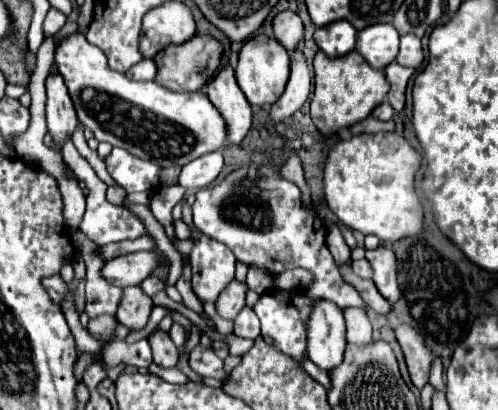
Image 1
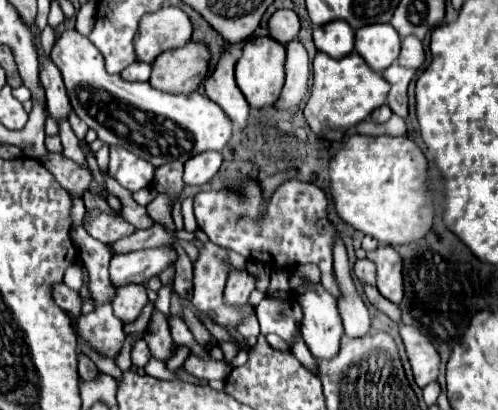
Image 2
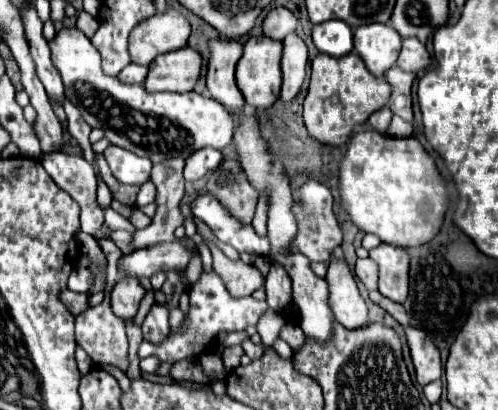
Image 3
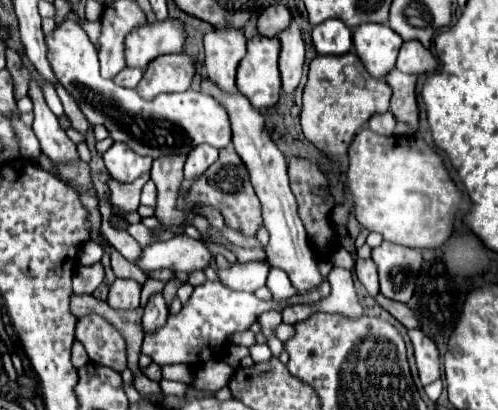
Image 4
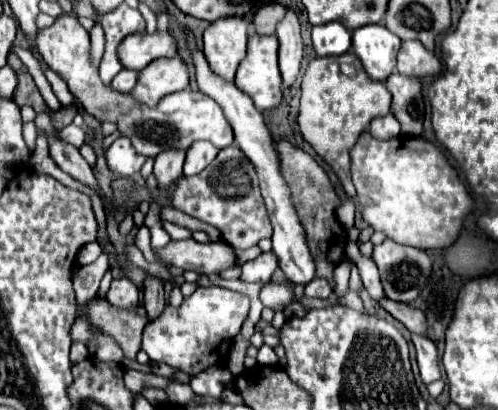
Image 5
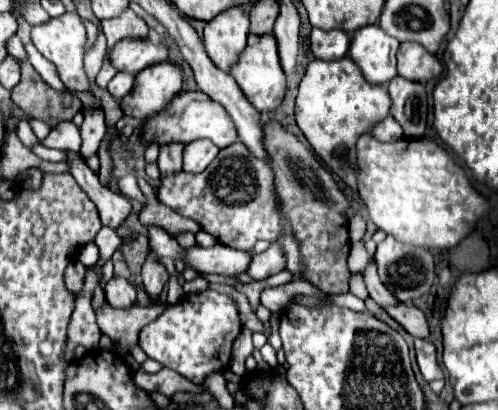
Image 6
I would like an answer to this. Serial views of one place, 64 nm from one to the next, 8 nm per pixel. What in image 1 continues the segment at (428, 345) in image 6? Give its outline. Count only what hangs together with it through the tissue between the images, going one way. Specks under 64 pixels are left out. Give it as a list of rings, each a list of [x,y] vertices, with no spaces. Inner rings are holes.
[[[400,324],[394,332],[396,332],[396,338],[398,338],[400,346],[402,346],[404,356],[406,356],[410,378],[412,378],[414,386],[418,390],[422,390],[428,384],[430,366],[432,366],[434,356],[428,350],[428,346],[424,344],[424,338],[412,326]]]

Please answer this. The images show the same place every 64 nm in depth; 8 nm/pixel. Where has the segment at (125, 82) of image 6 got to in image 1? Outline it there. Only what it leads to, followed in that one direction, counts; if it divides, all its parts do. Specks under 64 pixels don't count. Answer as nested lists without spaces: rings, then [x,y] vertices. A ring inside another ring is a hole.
[[[140,60],[140,64],[134,64],[126,76],[130,80],[154,80],[156,76],[156,64],[154,60]]]

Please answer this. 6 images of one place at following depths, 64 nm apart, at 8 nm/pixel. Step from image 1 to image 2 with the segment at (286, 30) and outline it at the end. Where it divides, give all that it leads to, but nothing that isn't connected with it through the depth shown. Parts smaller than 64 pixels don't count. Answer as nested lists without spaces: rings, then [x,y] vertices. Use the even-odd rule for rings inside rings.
[[[276,10],[268,20],[268,34],[280,44],[288,44],[300,32],[300,20],[292,10]]]

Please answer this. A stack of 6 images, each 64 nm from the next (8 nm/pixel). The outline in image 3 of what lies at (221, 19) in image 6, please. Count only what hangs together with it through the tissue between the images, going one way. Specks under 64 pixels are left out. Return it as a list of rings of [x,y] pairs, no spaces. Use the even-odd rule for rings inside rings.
[[[218,36],[208,42],[210,46],[210,60],[206,72],[208,92],[214,100],[224,104],[230,112],[244,108],[244,96],[234,82],[234,68],[242,56],[240,40],[226,40]]]

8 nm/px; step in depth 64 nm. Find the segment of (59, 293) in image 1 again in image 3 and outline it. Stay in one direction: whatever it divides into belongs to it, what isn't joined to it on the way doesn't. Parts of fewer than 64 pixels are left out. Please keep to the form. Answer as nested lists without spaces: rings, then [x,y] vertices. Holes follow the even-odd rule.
[[[64,290],[62,294],[60,294],[60,300],[68,306],[68,310],[74,314],[74,316],[78,316],[78,314],[82,314],[84,310],[88,310],[90,306],[88,306],[88,294],[78,294],[78,292],[72,292],[72,290]]]

